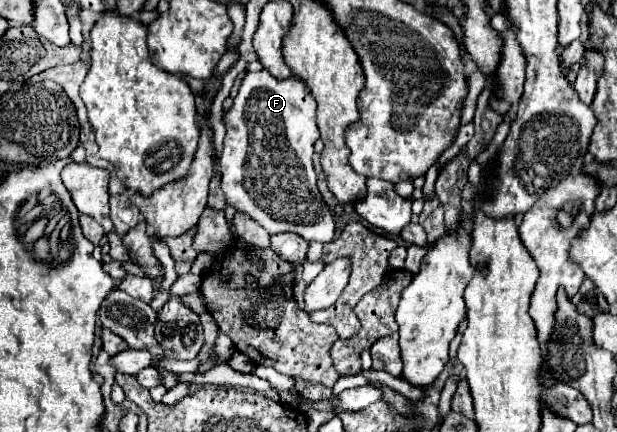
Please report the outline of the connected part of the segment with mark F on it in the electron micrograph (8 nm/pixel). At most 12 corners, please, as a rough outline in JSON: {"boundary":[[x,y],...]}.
{"boundary":[[247,72],[221,188],[269,234],[331,242],[313,170],[317,102]]}

